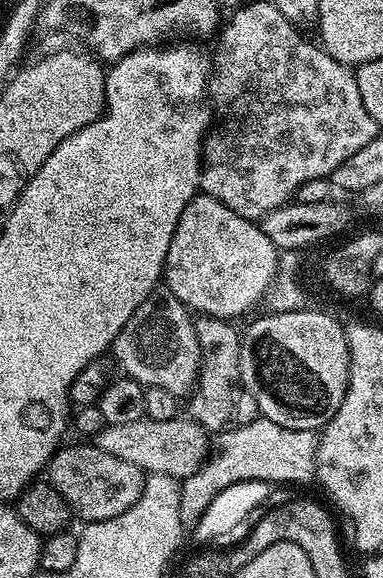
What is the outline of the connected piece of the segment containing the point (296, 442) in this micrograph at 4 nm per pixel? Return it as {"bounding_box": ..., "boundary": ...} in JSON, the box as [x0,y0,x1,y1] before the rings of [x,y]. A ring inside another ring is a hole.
{"bounding_box":[179,417,317,529],"boundary":[[[259,417],[247,425],[234,431],[226,431],[220,436],[221,444],[216,444],[216,453],[208,456],[207,462],[195,473],[181,479],[181,492],[179,493],[179,517],[186,528],[193,529],[207,507],[223,489],[235,485],[236,482],[250,482],[257,479],[272,485],[279,483],[301,483],[304,479],[312,480],[317,469],[317,431],[296,431],[283,429],[283,425],[275,425],[275,421]]]}

